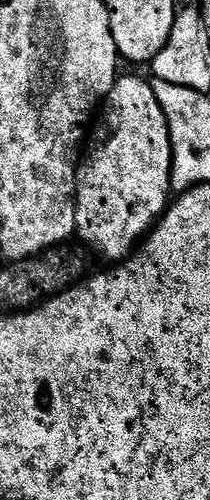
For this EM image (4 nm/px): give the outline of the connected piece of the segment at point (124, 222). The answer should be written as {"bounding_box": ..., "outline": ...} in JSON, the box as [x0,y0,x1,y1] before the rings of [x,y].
{"bounding_box":[76,74,173,265],"outline":[[[121,74],[108,94],[107,107],[108,112],[99,116],[100,124],[98,119],[91,132],[86,154],[76,173],[76,235],[82,242],[89,243],[102,258],[109,259],[109,264],[115,265],[136,250],[168,209],[173,194],[172,149],[166,114],[147,78]]]}

